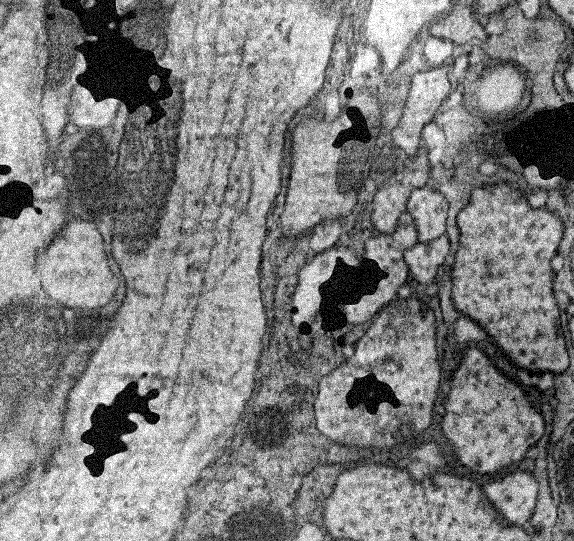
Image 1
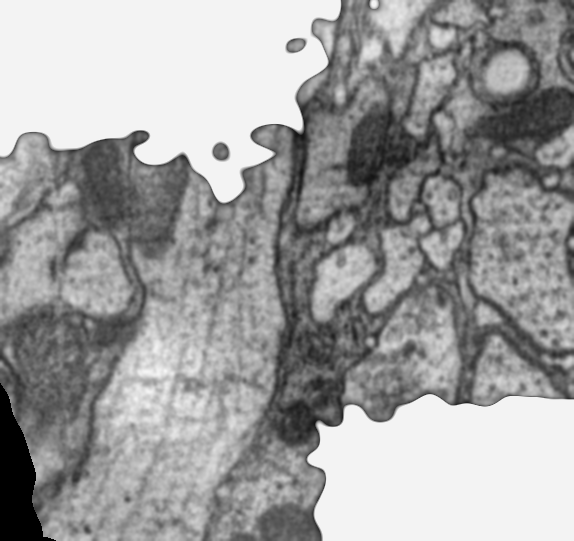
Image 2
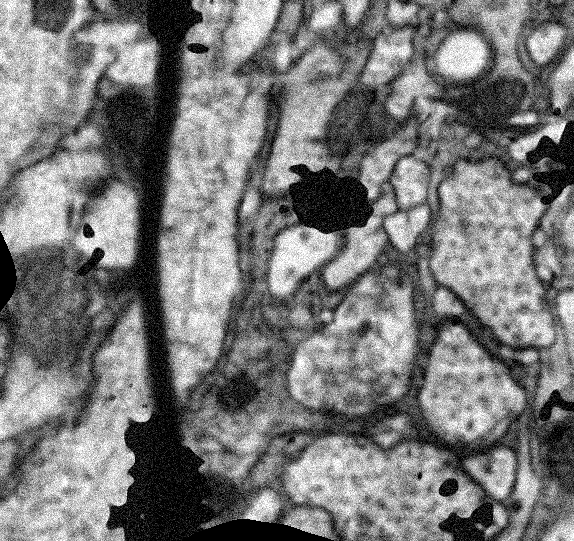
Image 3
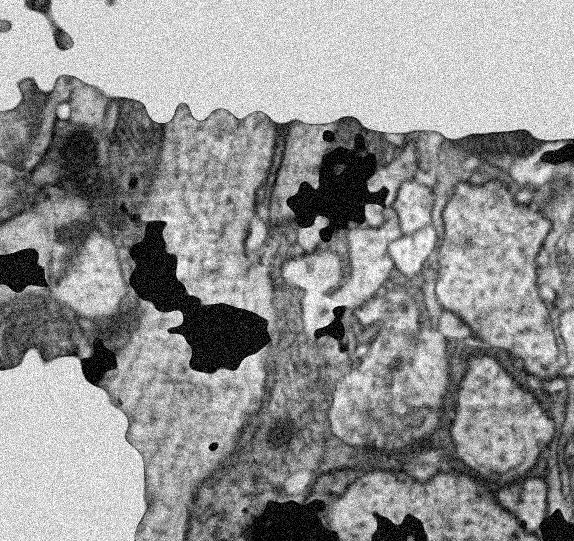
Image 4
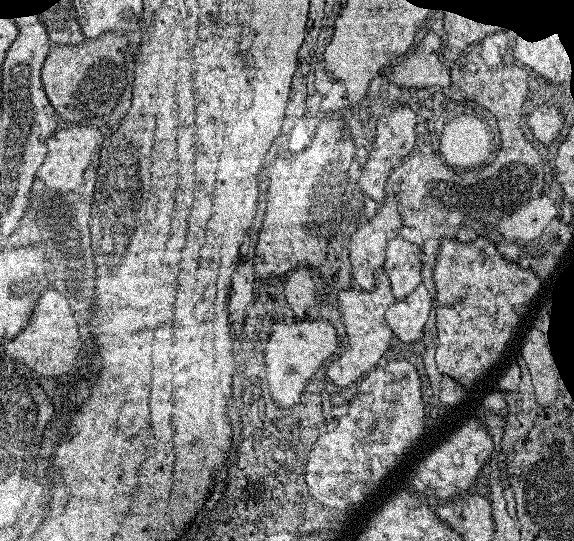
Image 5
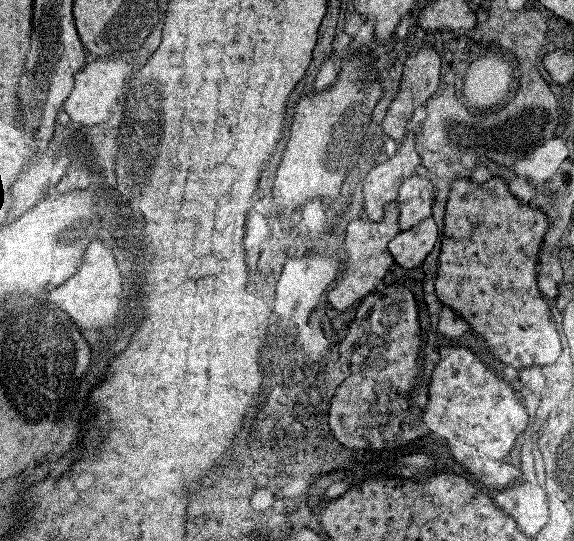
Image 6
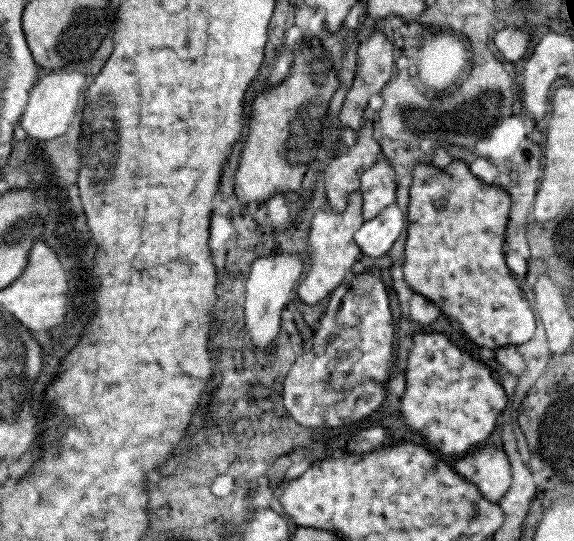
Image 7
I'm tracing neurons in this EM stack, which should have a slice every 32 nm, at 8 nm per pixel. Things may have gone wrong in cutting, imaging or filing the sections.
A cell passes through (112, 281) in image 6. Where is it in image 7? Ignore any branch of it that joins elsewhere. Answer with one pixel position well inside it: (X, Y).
(38, 298)

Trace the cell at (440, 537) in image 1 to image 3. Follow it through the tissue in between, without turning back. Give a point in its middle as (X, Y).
(415, 498)

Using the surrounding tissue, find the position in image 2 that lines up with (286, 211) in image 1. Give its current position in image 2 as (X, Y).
(300, 206)

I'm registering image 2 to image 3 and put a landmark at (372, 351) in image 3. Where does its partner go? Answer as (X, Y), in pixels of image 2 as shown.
(418, 371)

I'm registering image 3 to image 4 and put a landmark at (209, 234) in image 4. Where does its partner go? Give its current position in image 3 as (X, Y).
(195, 201)

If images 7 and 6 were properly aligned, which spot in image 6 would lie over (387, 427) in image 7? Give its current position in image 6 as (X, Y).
(430, 454)

